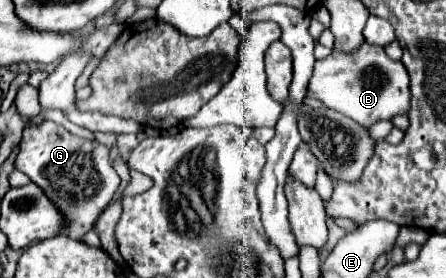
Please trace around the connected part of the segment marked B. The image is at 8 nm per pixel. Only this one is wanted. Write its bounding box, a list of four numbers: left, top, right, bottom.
[306,44,410,126]

